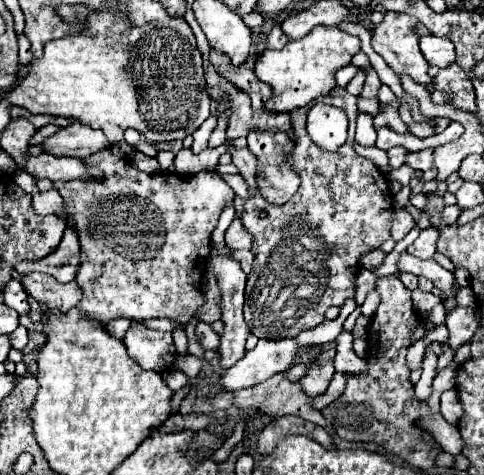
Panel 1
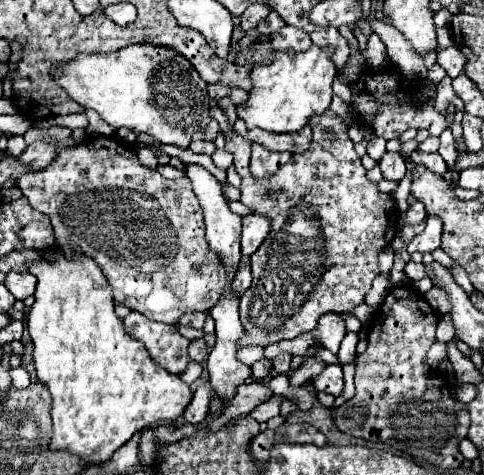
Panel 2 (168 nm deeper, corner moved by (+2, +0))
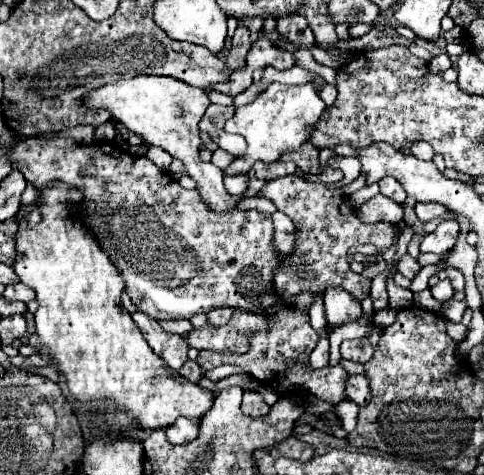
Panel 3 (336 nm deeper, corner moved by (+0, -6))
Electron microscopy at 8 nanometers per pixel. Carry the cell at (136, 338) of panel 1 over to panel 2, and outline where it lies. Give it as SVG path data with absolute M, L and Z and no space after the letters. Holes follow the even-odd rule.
M131 312L125 320L125 330L131 338L145 344L151 358L167 372L181 374L187 366L189 340L183 338L175 326L153 322L137 312Z

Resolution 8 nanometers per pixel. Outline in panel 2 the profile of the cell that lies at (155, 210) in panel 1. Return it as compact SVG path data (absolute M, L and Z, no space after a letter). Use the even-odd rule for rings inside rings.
M29 126L23 134L27 144L55 138L59 142L59 152L45 170L29 172L17 180L17 186L27 196L29 204L51 218L57 246L65 250L63 254L69 260L75 260L77 254L95 260L113 288L115 304L125 304L129 310L135 310L149 320L177 325L184 314L197 310L207 312L223 292L225 272L205 242L201 206L189 178L167 180L157 170L141 166L135 150L127 148L127 144L117 138L93 138L79 146L67 146L69 132L71 130L63 126Z

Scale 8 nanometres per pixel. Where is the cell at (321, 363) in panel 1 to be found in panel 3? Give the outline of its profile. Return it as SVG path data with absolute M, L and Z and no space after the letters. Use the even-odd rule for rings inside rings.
M349 376L347 380L347 398L355 400L359 406L367 406L371 400L371 390L369 390L369 382L365 376Z

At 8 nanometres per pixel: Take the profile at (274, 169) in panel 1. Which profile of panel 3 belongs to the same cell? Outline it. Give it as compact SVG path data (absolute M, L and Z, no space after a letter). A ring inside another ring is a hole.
M255 162L255 166L249 172L249 178L261 178L261 180L269 182L269 180L289 176L289 174L295 174L295 172L297 172L295 162L271 162L271 164Z

